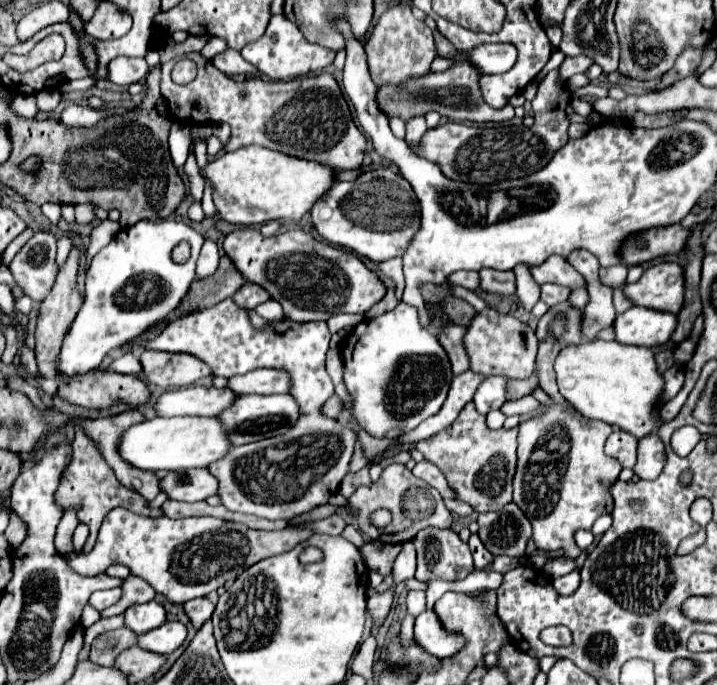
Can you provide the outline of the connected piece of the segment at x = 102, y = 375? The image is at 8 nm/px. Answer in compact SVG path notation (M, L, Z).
M96 369L84 375L72 375L72 379L68 385L60 383L58 397L86 409L104 409L116 403L126 403L136 409L150 399L146 383L132 375Z

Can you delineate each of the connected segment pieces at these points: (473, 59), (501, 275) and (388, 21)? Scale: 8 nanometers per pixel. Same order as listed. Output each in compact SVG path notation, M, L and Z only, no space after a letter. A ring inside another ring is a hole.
M484 43L470 51L456 51L456 55L448 55L448 59L452 63L460 63L468 59L482 75L504 73L512 69L512 65L516 63L516 47L508 43L496 43L496 45Z
M482 269L482 271L480 271L480 289L482 289L482 291L488 291L488 293L514 295L514 293L516 293L514 271Z
M394 5L384 11L380 21L374 25L370 37L364 41L364 51L368 57L368 67L372 81L376 85L384 83L400 83L408 77L420 77L430 71L430 63L436 57L436 45L432 39L432 31L424 21L416 19L412 11L404 5Z

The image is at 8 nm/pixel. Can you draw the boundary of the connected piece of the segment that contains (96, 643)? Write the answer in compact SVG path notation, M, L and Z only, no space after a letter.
M128 627L106 631L92 641L88 661L110 667L112 661L116 659L116 653L132 647L132 641L136 641L136 633L132 633Z

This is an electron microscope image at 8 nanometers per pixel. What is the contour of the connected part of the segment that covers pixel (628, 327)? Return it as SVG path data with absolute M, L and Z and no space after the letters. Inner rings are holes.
M630 307L614 319L614 341L624 345L662 345L670 341L676 327L676 317L670 313L656 313L650 309Z

